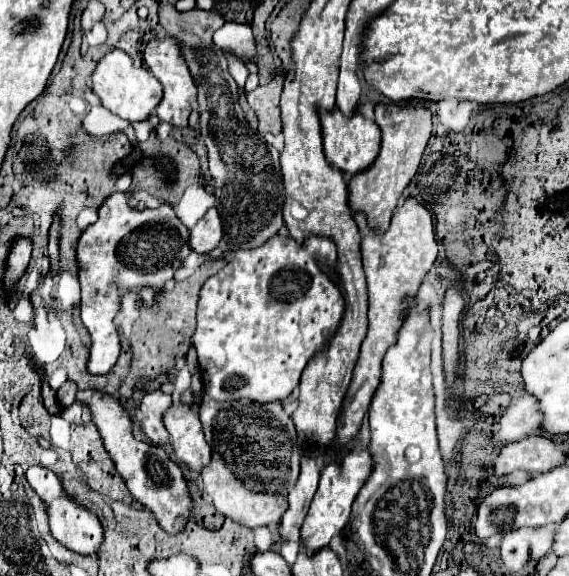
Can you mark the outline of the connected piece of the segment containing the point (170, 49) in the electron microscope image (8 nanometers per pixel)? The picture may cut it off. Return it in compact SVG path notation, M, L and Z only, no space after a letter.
M153 38L143 52L145 64L149 66L149 70L153 72L153 76L161 82L163 86L163 100L159 102L159 106L155 108L155 114L159 116L161 122L167 122L175 128L185 128L189 114L191 114L191 104L197 100L197 88L193 84L193 78L187 70L187 64L183 62L183 58L179 58L179 46L175 46L173 38Z

